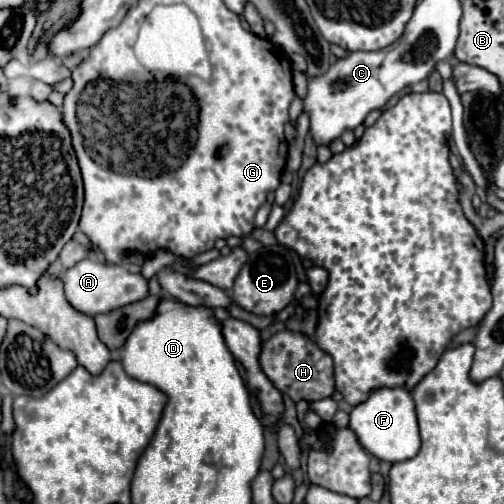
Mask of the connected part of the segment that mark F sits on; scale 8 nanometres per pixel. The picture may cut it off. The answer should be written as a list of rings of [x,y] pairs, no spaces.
[[[379,388],[371,392],[369,400],[355,406],[351,410],[349,428],[357,434],[361,446],[385,462],[403,462],[417,454],[419,442],[419,428],[417,428],[417,414],[413,408],[411,392],[405,388]]]

